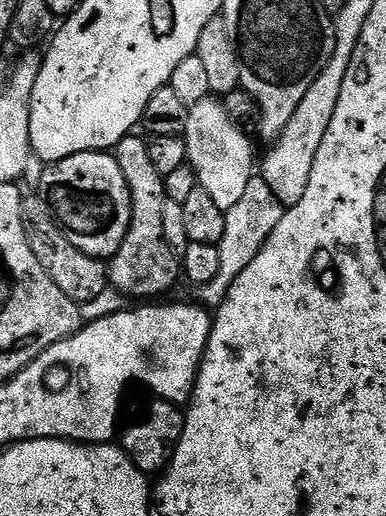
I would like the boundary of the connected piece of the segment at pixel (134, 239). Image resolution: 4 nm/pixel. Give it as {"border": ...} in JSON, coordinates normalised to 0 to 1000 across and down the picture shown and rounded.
{"border":[[[355,266],[324,267],[298,285],[308,333],[319,333],[339,380],[339,426],[329,457],[319,457],[319,473],[308,473],[308,488],[280,502],[277,547],[326,579],[407,581],[415,570],[433,568],[456,550],[459,539],[464,547],[474,516],[443,488],[433,457],[422,457],[422,395],[433,388],[427,345],[391,312],[383,273]]]}

